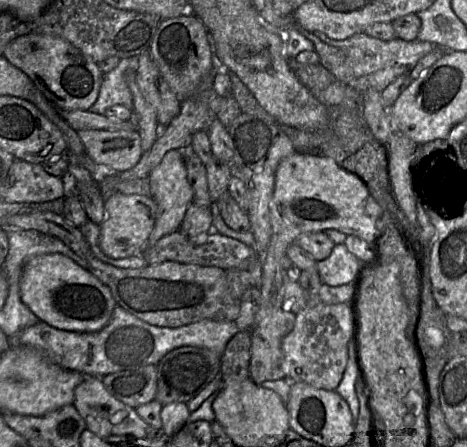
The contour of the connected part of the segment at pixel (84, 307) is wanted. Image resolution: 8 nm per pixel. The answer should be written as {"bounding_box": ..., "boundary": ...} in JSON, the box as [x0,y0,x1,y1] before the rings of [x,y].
{"bounding_box":[20,253,117,333],"boundary":[[[60,253],[41,254],[26,261],[22,269],[20,294],[22,302],[40,321],[57,329],[80,333],[101,330],[117,306],[108,286],[88,269]]]}

